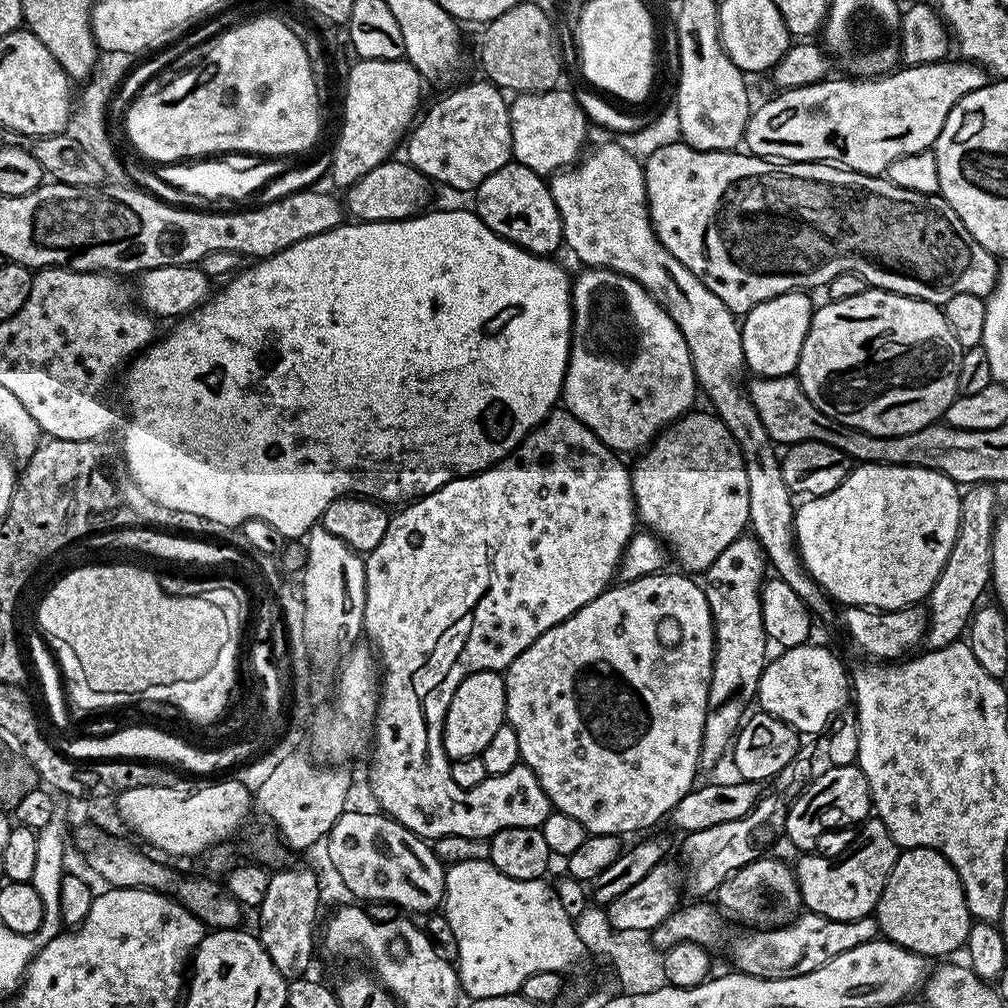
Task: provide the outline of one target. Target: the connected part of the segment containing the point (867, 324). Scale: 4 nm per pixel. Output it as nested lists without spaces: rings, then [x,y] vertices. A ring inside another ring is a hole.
[[[865,287],[862,294],[854,294],[854,298],[842,298],[824,302],[812,313],[812,324],[806,334],[805,344],[802,346],[800,361],[797,364],[795,375],[798,377],[802,390],[814,402],[822,414],[834,418],[840,424],[848,428],[857,428],[863,432],[869,432],[875,436],[901,436],[910,434],[914,430],[922,430],[928,424],[935,424],[947,413],[948,407],[956,400],[959,378],[959,366],[962,349],[958,338],[950,334],[950,326],[946,326],[946,318],[943,311],[937,305],[925,300],[915,300],[902,294],[887,292],[881,288]]]

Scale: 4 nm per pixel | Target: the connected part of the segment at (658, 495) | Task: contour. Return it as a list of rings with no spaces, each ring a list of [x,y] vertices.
[[[712,414],[692,415],[663,429],[630,475],[639,523],[660,537],[685,573],[703,574],[726,546],[745,535],[748,487],[744,458],[726,426]]]

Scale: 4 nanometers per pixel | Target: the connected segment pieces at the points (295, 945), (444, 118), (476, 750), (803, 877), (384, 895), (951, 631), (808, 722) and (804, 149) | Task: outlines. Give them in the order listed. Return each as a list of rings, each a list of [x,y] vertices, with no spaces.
[[[284,868],[281,872],[273,871],[270,875],[270,886],[266,886],[266,898],[262,898],[258,915],[260,944],[270,954],[270,962],[282,974],[285,980],[299,980],[309,975],[308,967],[312,964],[312,955],[318,952],[318,924],[316,928],[316,911],[320,908],[320,880],[312,868]]]
[[[483,83],[464,84],[446,93],[411,129],[406,159],[429,181],[471,193],[494,170],[502,170],[513,159],[509,101],[495,84]]]
[[[477,670],[468,675],[460,683],[458,690],[454,690],[454,698],[450,698],[450,706],[444,715],[444,749],[449,761],[480,755],[482,750],[486,750],[490,738],[494,738],[495,732],[504,725],[507,715],[503,675],[496,670]]]
[[[878,818],[863,821],[860,830],[860,837],[853,842],[852,849],[841,856],[804,854],[795,861],[794,871],[800,887],[800,899],[807,911],[835,920],[857,920],[875,913],[876,903],[880,901],[884,884],[896,861],[898,845],[890,830],[886,830]]]
[[[345,810],[338,822],[334,822],[332,831],[326,837],[328,860],[336,871],[338,879],[344,883],[348,892],[353,892],[360,900],[385,900],[388,904],[397,904],[408,912],[432,912],[444,902],[445,865],[433,852],[433,845],[422,836],[416,836],[406,826],[390,816],[373,812],[352,812]]]
[[[991,483],[974,484],[963,489],[960,497],[960,529],[958,538],[954,538],[954,546],[950,550],[950,558],[946,558],[946,566],[938,574],[932,591],[926,597],[926,615],[928,627],[926,629],[926,644],[929,649],[941,648],[947,644],[955,644],[965,635],[972,619],[973,612],[978,607],[980,595],[990,588],[992,578],[992,531],[996,525],[998,509],[996,509],[996,492]]]
[[[809,642],[799,644],[793,648],[785,648],[779,653],[781,656],[773,655],[768,663],[764,665],[758,690],[756,691],[755,703],[759,711],[770,714],[782,722],[786,722],[801,737],[815,738],[825,731],[837,719],[836,716],[844,708],[844,703],[850,700],[850,672],[844,664],[828,648],[820,644]]]
[[[965,60],[917,64],[897,67],[887,76],[819,80],[801,88],[783,89],[748,117],[743,143],[753,156],[771,158],[793,164],[834,164],[867,176],[887,173],[890,162],[906,154],[929,151],[936,143],[950,110],[966,94],[989,83],[984,69]]]

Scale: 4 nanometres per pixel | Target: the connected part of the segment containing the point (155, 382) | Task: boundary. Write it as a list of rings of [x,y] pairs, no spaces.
[[[425,211],[417,214],[411,220],[391,220],[390,222],[345,222],[340,227],[314,234],[310,238],[302,238],[302,242],[294,242],[294,246],[286,246],[278,254],[261,259],[253,268],[237,271],[227,281],[224,292],[211,297],[208,303],[200,305],[195,312],[183,317],[180,324],[168,337],[157,339],[155,343],[144,349],[143,353],[127,365],[128,377],[124,380],[124,396],[128,399],[128,412],[132,417],[124,428],[124,437],[120,440],[120,448],[124,451],[124,460],[128,463],[126,469],[133,485],[137,484],[139,495],[147,496],[158,506],[170,510],[174,514],[185,512],[188,516],[201,516],[212,524],[221,524],[224,528],[239,529],[247,520],[270,522],[285,538],[292,536],[307,537],[310,529],[317,527],[323,512],[340,497],[355,494],[357,497],[371,498],[377,502],[400,500],[411,502],[421,496],[429,496],[434,490],[446,486],[446,482],[456,480],[459,476],[474,476],[499,464],[520,446],[524,437],[532,429],[548,417],[549,412],[557,407],[564,390],[564,375],[568,369],[568,351],[572,349],[572,280],[564,268],[555,264],[555,259],[547,256],[536,256],[517,244],[511,244],[506,238],[494,234],[476,215],[475,211],[468,212],[432,212]]]

